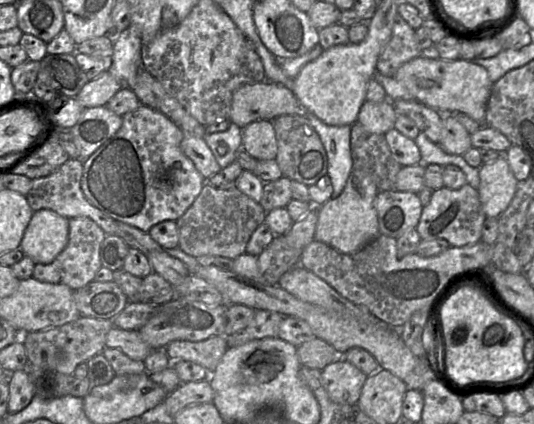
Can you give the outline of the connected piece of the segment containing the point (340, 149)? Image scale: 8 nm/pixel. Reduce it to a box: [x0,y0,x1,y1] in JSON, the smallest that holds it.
[304,107,353,198]

